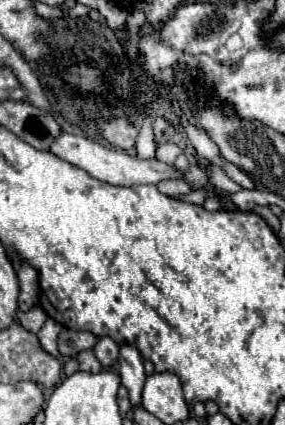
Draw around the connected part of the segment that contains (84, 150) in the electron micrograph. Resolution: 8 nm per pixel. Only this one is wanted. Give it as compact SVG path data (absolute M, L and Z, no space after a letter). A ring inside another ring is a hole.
M61 135L61 141L57 141L57 145L53 145L51 153L55 153L57 157L85 169L89 175L97 177L99 181L105 181L109 185L123 185L123 187L131 187L131 185L139 185L139 183L159 183L163 179L173 179L179 177L179 171L173 169L171 165L165 165L157 159L137 159L127 155L123 149L115 149L115 147L103 147L97 141L91 141L83 135Z

